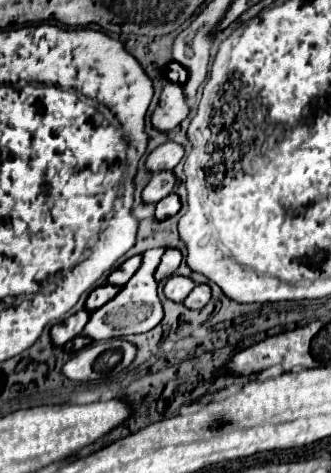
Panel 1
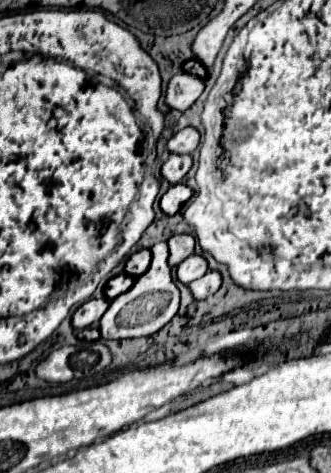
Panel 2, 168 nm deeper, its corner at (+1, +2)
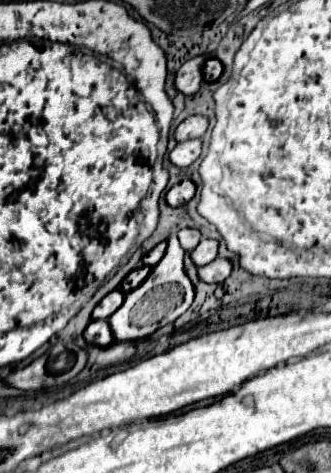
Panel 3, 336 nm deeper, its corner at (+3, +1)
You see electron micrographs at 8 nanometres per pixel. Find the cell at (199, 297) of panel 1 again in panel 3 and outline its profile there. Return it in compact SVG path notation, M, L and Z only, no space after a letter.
M217 256L213 262L199 268L199 278L209 284L221 284L231 274L231 268L233 268L233 262L229 258Z

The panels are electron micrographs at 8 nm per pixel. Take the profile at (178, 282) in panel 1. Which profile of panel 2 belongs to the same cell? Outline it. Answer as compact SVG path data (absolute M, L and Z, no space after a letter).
M191 255L187 257L179 267L177 267L177 281L183 285L189 285L191 281L203 277L207 273L207 261L201 255Z

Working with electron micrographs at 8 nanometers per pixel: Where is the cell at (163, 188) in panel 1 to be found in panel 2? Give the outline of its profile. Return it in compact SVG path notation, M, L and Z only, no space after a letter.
M169 155L169 159L161 167L161 175L171 185L179 183L187 171L191 169L191 155Z

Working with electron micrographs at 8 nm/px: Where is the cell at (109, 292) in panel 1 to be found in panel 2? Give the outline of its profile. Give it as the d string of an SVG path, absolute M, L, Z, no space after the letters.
M119 275L119 277L109 279L107 289L105 289L105 297L107 297L107 299L115 299L117 295L125 293L125 291L133 285L133 281L135 281L135 279L129 277L129 275Z

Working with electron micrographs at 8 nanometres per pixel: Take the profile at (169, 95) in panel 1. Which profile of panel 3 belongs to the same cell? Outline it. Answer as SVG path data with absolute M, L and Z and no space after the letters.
M201 54L195 56L191 60L187 60L175 74L175 86L179 92L183 92L185 96L191 96L199 90L201 82L203 82L203 62L211 58L211 54Z

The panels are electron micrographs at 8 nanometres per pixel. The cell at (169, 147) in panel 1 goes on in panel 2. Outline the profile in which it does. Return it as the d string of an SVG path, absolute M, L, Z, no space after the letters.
M185 127L183 131L175 133L167 141L167 151L169 153L193 153L199 145L199 131L193 127Z

